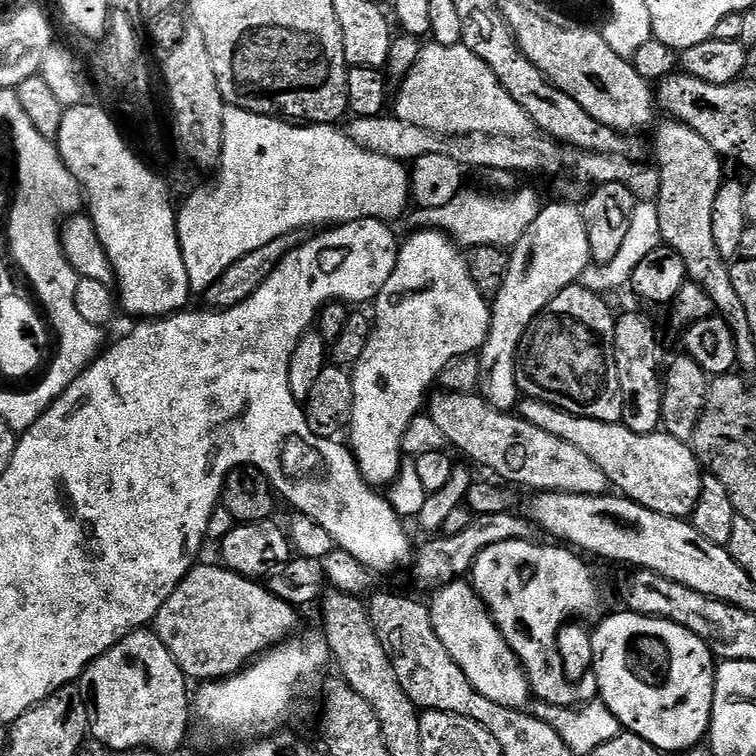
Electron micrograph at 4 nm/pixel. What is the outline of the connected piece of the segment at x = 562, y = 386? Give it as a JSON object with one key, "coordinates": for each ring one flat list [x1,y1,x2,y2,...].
{"coordinates":[[579,282,558,293,537,314,526,330,516,352,516,381,527,399,550,402,575,416,594,418,598,422,621,423,624,418,622,386,618,382,618,366,614,362,614,330,616,316,608,309,603,295,591,292]]}

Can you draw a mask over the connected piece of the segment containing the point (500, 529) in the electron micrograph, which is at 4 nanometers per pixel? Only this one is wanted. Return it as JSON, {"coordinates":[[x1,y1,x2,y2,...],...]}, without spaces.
{"coordinates":[[515,511,473,515,470,526,466,526,462,534,453,536,440,534,435,538,428,538,421,548,419,545,415,549,414,563,411,565,412,576,416,579,417,586,435,590,444,584,449,584,451,580,467,577,471,573,472,564,478,558,478,554,482,554,482,550,490,546,514,544,518,540,539,541,542,536,540,529,523,515,520,515,521,517,516,515]]}

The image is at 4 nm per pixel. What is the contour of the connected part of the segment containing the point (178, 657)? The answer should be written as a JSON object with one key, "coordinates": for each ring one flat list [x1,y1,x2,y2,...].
{"coordinates":[[200,562,191,568,174,594,162,602,154,621,156,637,192,682,232,676,268,649,287,641,296,628,297,609,293,605,282,602,263,583,216,564]]}

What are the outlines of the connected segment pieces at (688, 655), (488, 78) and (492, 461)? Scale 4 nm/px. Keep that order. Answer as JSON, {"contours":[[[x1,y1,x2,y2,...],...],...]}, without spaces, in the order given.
{"contours":[[[619,610,608,616,591,633,593,662,591,675,596,676,599,699,620,723,621,729,633,732,638,738,650,742,662,754,684,752,697,747,707,737,714,706,714,682,717,661,712,651,690,630,669,620,653,616,639,616]],[[435,42,421,47,418,62,403,80,399,81,400,93,394,96,394,115,402,122,422,126,439,136,510,136,528,138,533,135,532,120,506,94,506,90,494,78,494,70,478,58,464,44,442,46]],[[437,391,427,401,426,415,438,430,442,430,453,449,456,447,474,463,489,468,494,475,501,476,496,477,501,481,509,480,504,481,509,485,521,484,536,492,573,492,591,496,603,496,609,491,606,474,602,474,578,446,570,446,570,442,562,442,562,438,554,438,554,434,530,426,530,422,521,420,519,415,499,412,478,394]]]}

